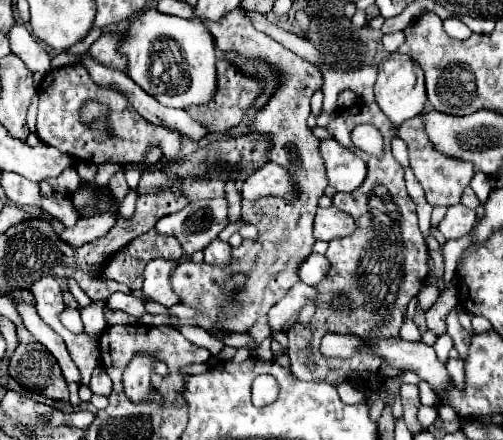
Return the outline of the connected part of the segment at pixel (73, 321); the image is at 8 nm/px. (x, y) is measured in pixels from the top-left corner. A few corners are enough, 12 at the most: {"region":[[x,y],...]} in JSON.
{"region":[[67,308],[61,320],[69,330],[83,332],[81,314]]}

